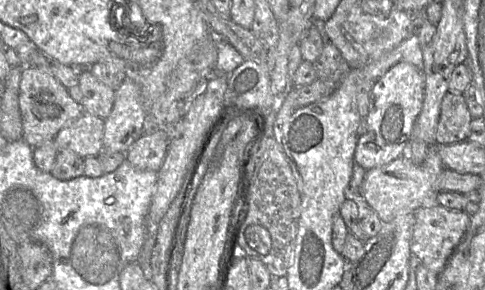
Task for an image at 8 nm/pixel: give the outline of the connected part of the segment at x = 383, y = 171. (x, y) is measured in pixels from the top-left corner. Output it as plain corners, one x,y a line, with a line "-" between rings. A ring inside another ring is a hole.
439,144
429,146
427,156
420,165
403,155
386,165
366,171
361,186
361,196
376,212
381,222
388,223
397,216
438,205
438,177
446,168
440,158
438,146

